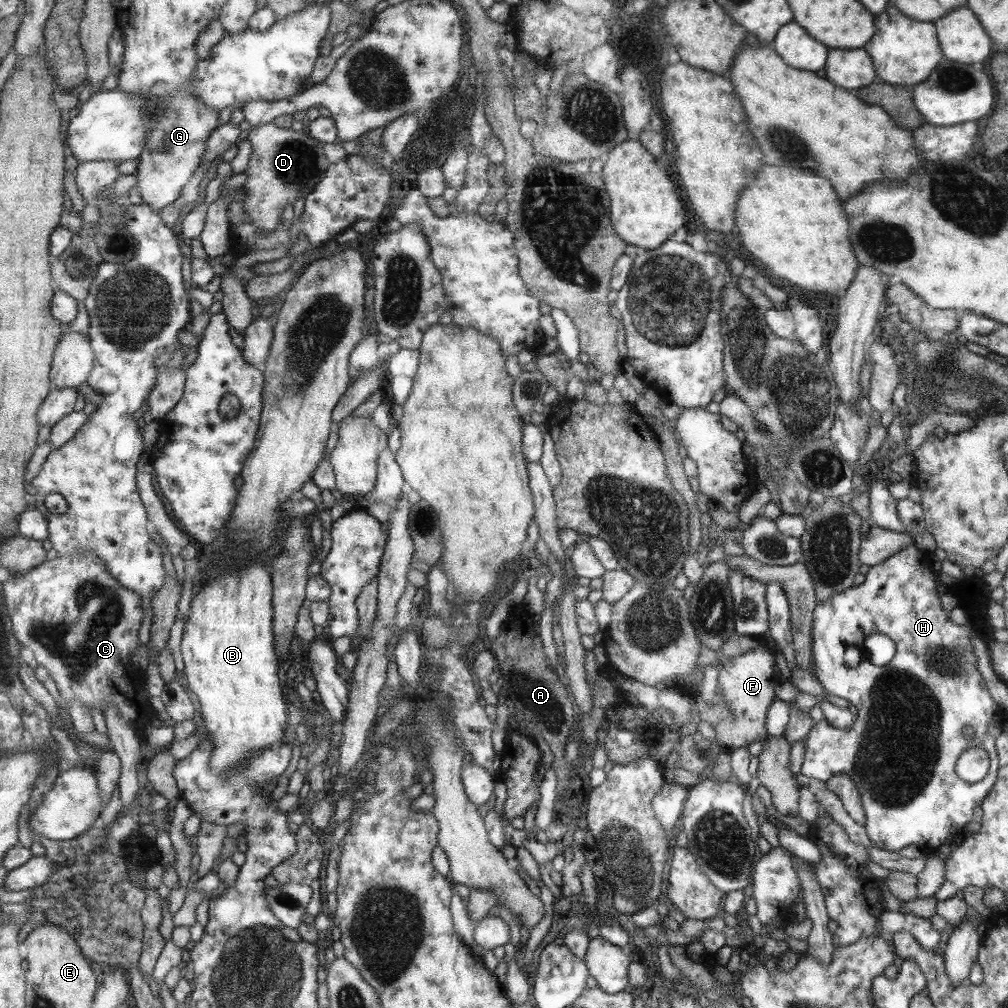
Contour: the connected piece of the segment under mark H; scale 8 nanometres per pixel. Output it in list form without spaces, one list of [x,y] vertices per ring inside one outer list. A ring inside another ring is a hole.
[[[915,544],[907,545],[879,564],[870,566],[862,583],[833,594],[823,602],[816,602],[811,624],[814,678],[826,694],[845,699],[856,707],[857,718],[847,730],[833,728],[825,719],[814,722],[804,736],[805,752],[800,774],[823,783],[839,773],[849,776],[864,808],[864,829],[878,849],[897,852],[911,844],[921,851],[930,852],[951,838],[960,837],[963,826],[973,818],[973,806],[980,806],[996,782],[999,756],[993,744],[1002,733],[1001,723],[1007,716],[1003,716],[987,694],[983,678],[975,668],[975,660],[951,660],[953,670],[933,670],[929,666],[935,655],[943,655],[945,659],[961,656],[971,644],[971,630],[947,620],[947,611],[943,612],[939,606],[935,576],[925,562],[923,551]],[[872,633],[885,634],[893,642],[895,653],[892,660],[876,668],[859,654],[857,667],[846,667],[843,662],[845,648],[852,646],[861,650],[865,638]],[[964,726],[971,726],[973,738],[967,740],[963,737]],[[971,747],[981,747],[988,754],[990,763],[987,775],[974,783],[961,780],[953,772],[957,757]]]

